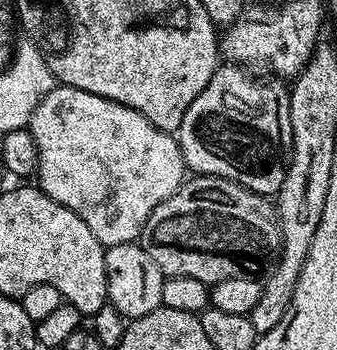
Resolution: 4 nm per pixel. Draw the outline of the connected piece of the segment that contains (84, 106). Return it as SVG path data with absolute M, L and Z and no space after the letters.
M56 85L41 101L41 105L37 105L37 109L31 115L29 129L33 133L33 141L37 141L37 153L39 154L37 186L39 190L44 191L53 201L65 205L65 209L80 215L89 225L89 229L93 229L93 237L97 237L97 241L102 243L104 248L136 242L142 236L145 221L149 221L149 213L153 213L153 209L157 209L157 205L161 205L161 201L165 201L169 197L173 197L173 193L177 193L177 189L183 186L185 176L189 171L187 162L183 160L183 150L179 147L179 140L172 132L157 129L141 113L137 113L117 101L97 97L97 93L85 93L85 89Z

